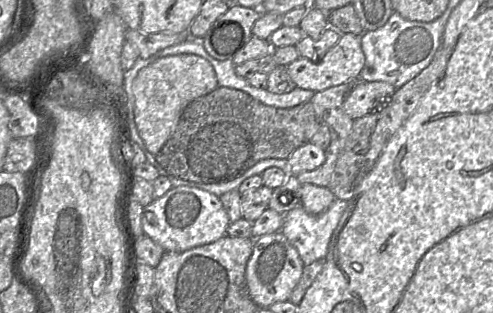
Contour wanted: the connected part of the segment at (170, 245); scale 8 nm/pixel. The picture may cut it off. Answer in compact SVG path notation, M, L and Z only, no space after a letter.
M172 187L165 195L144 207L142 226L144 234L165 251L184 252L209 244L227 235L229 216L220 197L195 187Z

